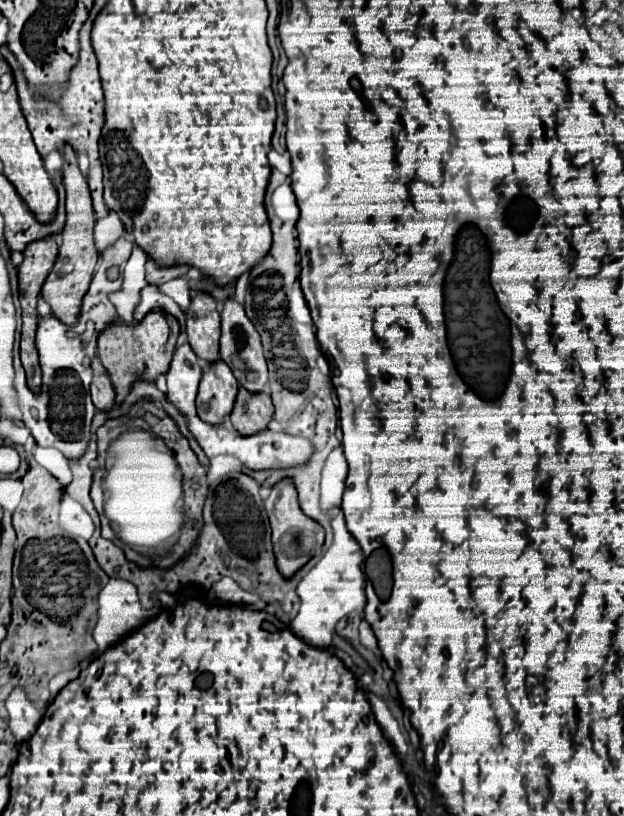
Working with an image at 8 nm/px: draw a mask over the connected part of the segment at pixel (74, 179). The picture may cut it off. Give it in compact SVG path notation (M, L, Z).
M63 145L63 185L67 191L67 201L65 201L65 209L67 209L67 221L65 227L61 231L61 247L59 247L59 255L57 261L51 269L51 273L47 275L41 295L43 299L51 305L53 313L63 321L63 323L73 323L77 319L77 311L81 309L81 299L91 283L91 275L95 271L99 253L95 247L95 239L93 239L93 225L95 225L95 211L91 205L91 195L89 195L89 187L87 187L87 179L83 177L83 173L77 167L77 153L73 151L71 145Z

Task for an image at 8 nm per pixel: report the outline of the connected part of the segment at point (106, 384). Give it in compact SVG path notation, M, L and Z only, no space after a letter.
M101 369L101 373L97 373L93 377L93 383L91 383L91 397L93 397L93 405L97 409L111 409L113 407L113 401L115 401L115 389L111 385L111 379L107 375L105 369Z

